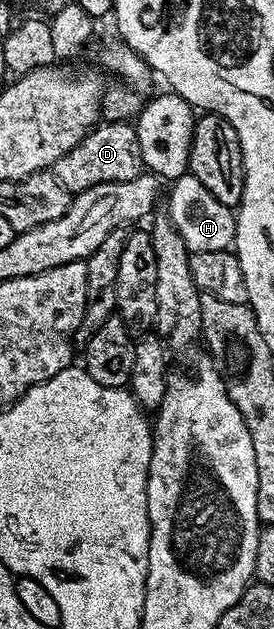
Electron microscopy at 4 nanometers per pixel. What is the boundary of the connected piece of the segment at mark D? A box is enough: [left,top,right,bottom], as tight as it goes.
[53,120,145,195]

